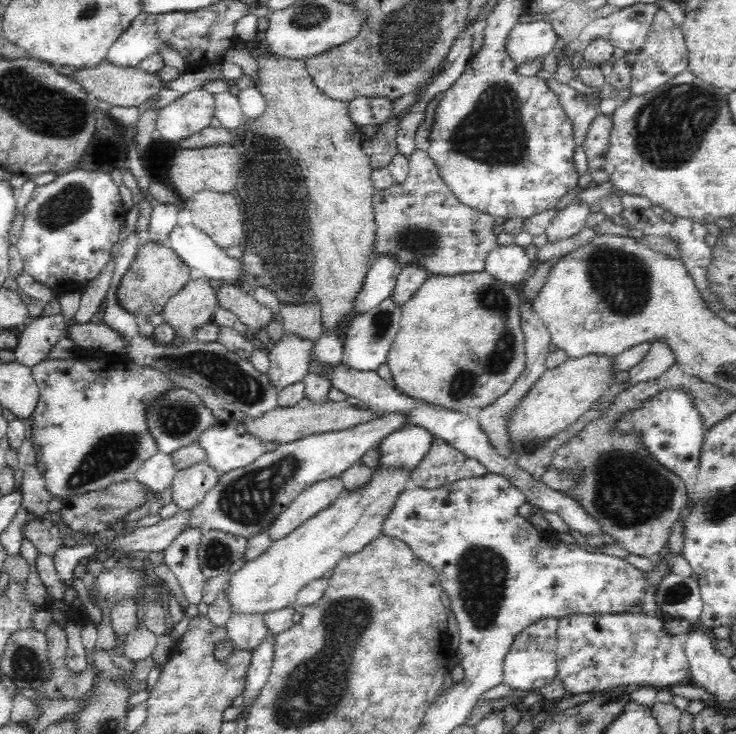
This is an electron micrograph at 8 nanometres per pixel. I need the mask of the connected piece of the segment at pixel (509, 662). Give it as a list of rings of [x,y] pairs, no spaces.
[[[542,618],[516,634],[502,662],[502,674],[506,686],[510,686],[512,690],[534,692],[536,688],[540,690],[546,688],[554,680],[554,676],[558,674],[558,628],[560,620]]]

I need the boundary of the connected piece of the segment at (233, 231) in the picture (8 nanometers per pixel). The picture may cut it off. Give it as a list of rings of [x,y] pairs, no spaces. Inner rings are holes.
[[[202,190],[184,200],[184,208],[192,216],[192,224],[206,232],[216,246],[228,250],[244,240],[242,210],[234,194]]]

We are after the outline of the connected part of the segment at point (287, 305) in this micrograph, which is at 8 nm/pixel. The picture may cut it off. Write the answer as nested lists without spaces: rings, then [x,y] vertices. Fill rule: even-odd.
[[[320,300],[280,302],[280,314],[284,318],[286,332],[306,336],[314,342],[324,332],[324,318],[322,318],[322,302]]]

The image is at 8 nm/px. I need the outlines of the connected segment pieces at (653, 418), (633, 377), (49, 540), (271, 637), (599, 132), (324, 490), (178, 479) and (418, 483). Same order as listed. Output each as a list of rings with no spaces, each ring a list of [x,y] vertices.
[[[664,392],[662,396],[654,398],[644,410],[638,410],[634,418],[624,422],[624,430],[630,426],[642,428],[644,430],[644,444],[650,448],[650,452],[658,458],[662,466],[678,474],[686,484],[696,476],[700,464],[702,464],[702,454],[704,454],[704,444],[706,444],[706,434],[702,432],[702,424],[694,408],[690,408],[690,402],[686,400],[684,394],[670,394]]]
[[[654,342],[648,350],[648,354],[644,356],[644,360],[640,364],[636,364],[632,370],[630,370],[630,382],[618,386],[618,390],[624,390],[632,384],[638,384],[638,382],[650,382],[650,380],[656,380],[658,376],[662,376],[670,364],[674,364],[674,356],[672,356],[672,350],[668,350],[668,346],[660,344],[660,342]]]
[[[30,518],[22,526],[22,534],[38,548],[38,552],[42,556],[48,556],[48,558],[54,560],[56,550],[58,550],[58,528],[56,528],[54,520],[50,520],[50,518],[44,518],[44,520]]]
[[[270,630],[266,634],[266,638],[254,648],[252,666],[250,666],[250,674],[248,674],[248,686],[246,686],[246,704],[250,704],[252,698],[256,698],[262,692],[266,680],[272,674],[276,642],[278,642],[278,636],[274,634],[274,630]]]
[[[596,116],[584,142],[584,152],[588,158],[588,170],[596,172],[606,166],[606,154],[610,148],[610,132],[614,128],[612,116]]]
[[[334,478],[334,480],[328,480],[328,482],[318,482],[310,488],[306,488],[292,502],[292,506],[288,506],[276,518],[276,522],[272,522],[272,526],[266,530],[268,540],[274,544],[274,542],[280,542],[286,536],[290,536],[296,528],[306,524],[314,514],[328,508],[334,502],[334,498],[338,498],[338,494],[342,490],[344,490],[344,482],[340,478]]]
[[[210,460],[192,464],[186,470],[178,470],[178,474],[172,478],[174,502],[184,512],[188,512],[206,498],[206,494],[220,482],[220,478],[222,474],[210,464]]]
[[[434,438],[430,452],[418,464],[412,476],[412,486],[424,490],[438,490],[448,484],[456,484],[468,478],[486,478],[490,470],[470,458],[466,452],[454,448],[442,438]]]

